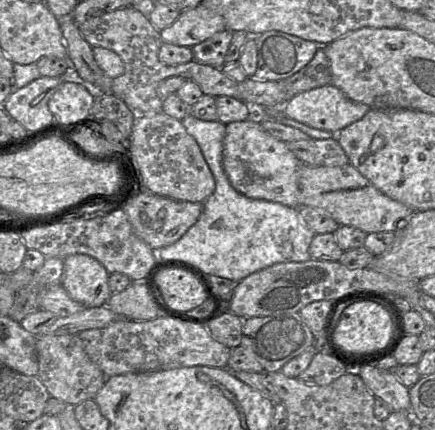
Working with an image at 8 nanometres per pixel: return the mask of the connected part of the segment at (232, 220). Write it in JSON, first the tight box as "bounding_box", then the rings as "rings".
{"bounding_box":[157,114,315,282],"rings":[[[190,114],[181,122],[199,145],[214,177],[215,190],[203,202],[198,221],[178,241],[157,250],[157,257],[185,260],[204,274],[236,282],[277,263],[312,259],[309,248],[315,233],[301,218],[298,209],[277,202],[248,198],[230,184],[222,165],[226,125],[218,120],[199,120]]]}

